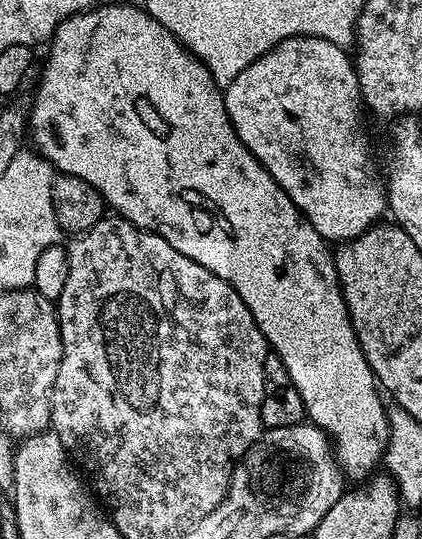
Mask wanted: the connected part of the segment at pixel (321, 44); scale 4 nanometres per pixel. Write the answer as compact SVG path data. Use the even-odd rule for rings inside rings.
M300 36L299 38L289 38L280 44L276 44L267 54L260 56L244 72L236 76L230 85L225 87L224 97L226 99L226 111L230 117L230 123L234 125L235 132L240 136L240 140L256 156L256 160L262 162L262 167L284 188L284 192L296 204L296 208L316 228L316 232L321 238L325 238L330 244L345 244L356 236L360 236L371 226L379 221L378 218L388 210L388 190L384 185L384 178L378 175L376 167L370 163L370 142L362 135L362 114L364 115L364 103L362 93L358 87L358 74L354 71L354 64L351 55L343 47L332 44L332 40L324 40L316 36Z

